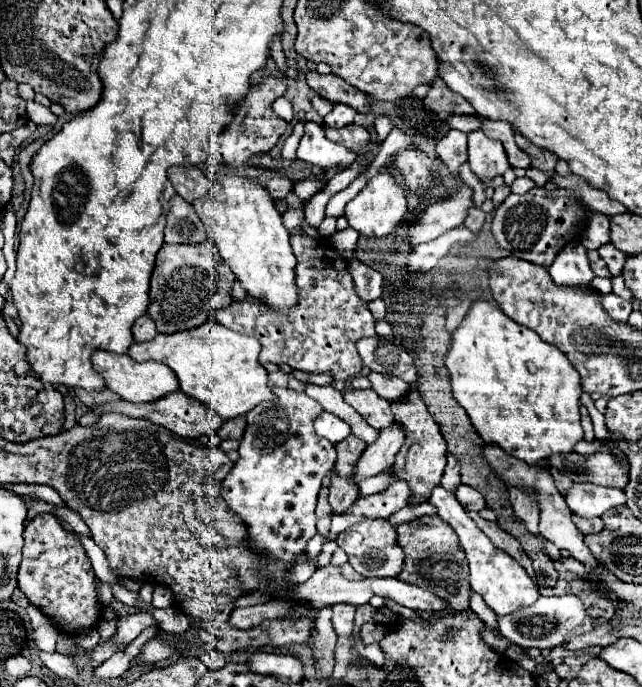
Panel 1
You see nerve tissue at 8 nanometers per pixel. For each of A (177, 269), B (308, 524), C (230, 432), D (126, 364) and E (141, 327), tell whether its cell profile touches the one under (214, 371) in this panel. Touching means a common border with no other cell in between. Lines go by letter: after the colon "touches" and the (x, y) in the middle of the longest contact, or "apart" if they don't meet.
A: touches (185, 329)
B: touches (263, 401)
C: touches (235, 416)
D: touches (159, 362)
E: touches (145, 340)

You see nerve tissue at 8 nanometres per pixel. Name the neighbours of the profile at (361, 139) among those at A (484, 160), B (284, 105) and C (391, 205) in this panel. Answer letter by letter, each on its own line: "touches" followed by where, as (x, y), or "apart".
A: apart
B: apart
C: apart

